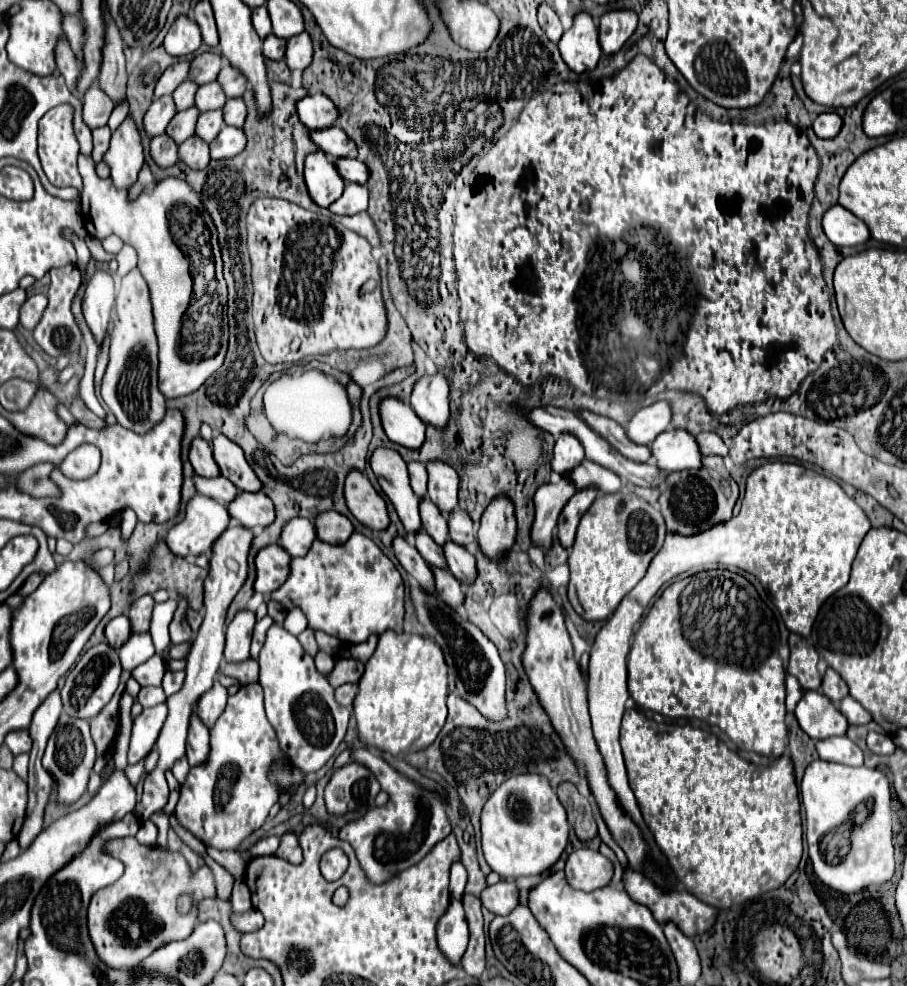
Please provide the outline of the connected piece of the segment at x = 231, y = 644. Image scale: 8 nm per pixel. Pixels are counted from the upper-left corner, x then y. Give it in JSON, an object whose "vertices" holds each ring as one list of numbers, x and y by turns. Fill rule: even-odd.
{"vertices":[[240,611,234,621,226,629,226,649,224,659,226,663,240,663,250,659,250,639,254,629,254,613,252,611]]}

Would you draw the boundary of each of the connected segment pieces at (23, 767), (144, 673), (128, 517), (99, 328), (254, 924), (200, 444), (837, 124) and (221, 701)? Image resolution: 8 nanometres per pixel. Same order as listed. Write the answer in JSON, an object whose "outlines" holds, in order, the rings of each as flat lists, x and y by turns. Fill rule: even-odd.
{"outlines":[[[26,753,24,755,18,755,14,759,14,771,18,773,18,777,22,781,28,781,28,755]],[[154,655,140,667,132,671,132,677,142,685,142,687,160,687,162,677,164,677,164,661,160,655]],[[124,509,124,511,122,511,122,525,120,525,120,527,122,527,122,538,124,540,129,540,136,521,138,521,138,519,136,519,136,513,132,513,132,509]],[[96,271,86,287,84,299,82,299,82,313,84,319,98,343,102,345,108,325,110,325,110,311,114,305,114,281,112,275,106,271]],[[250,909,244,915,232,913,232,923,240,933,250,933,250,931,258,931,264,925,264,915,258,909]],[[194,439,192,443,192,449,190,449,190,463,194,467,194,471,200,475,200,477,218,477,222,475,220,473,220,467,216,465,214,457,212,457,212,449,210,445,204,441,204,439]],[[822,113,812,123,812,129,814,129,814,133,820,139,832,139,832,137,836,137,838,131,840,131,840,127,842,127,842,119,836,113]],[[214,681,214,687,210,691,206,691,200,697,200,701,196,703,196,715,200,717,200,721,204,721,204,725,208,725,212,729,212,725,224,711,226,699,228,699,226,687,222,687,218,681]]]}

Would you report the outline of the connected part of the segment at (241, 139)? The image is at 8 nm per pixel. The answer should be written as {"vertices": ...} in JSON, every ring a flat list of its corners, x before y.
{"vertices":[[224,125,224,129,218,133,216,141,210,143,210,155,212,155,212,159,228,159,228,157,242,153,244,145,246,145,244,129]]}

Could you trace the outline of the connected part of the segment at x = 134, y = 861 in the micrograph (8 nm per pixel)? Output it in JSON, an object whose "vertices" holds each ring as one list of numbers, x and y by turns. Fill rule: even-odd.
{"vertices":[[136,837,114,839,106,843,106,851,118,857,126,871,110,887,94,893,88,907,88,931,98,957,114,969,126,969,152,955,156,949,186,939,198,923,198,903,214,897,214,877,210,867,192,871,182,853,166,847,146,847],[188,895,192,909,182,915,176,911,178,897]]}

